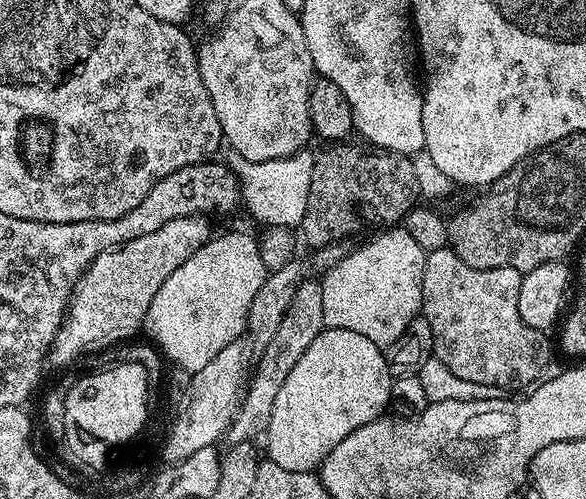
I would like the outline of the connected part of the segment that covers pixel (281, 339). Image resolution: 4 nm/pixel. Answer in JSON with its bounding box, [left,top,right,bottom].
[223,279,326,446]

